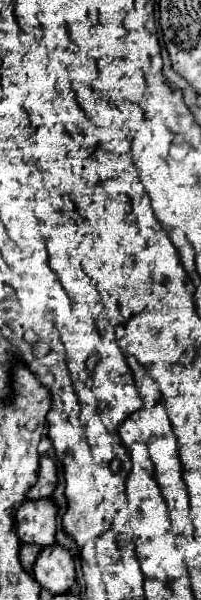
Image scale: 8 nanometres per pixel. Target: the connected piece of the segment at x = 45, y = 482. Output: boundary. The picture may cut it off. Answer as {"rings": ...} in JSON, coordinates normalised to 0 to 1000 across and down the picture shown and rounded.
{"rings":[[[244,760],[194,763],[194,793],[184,803],[144,813],[144,830],[194,833],[194,830],[244,830],[264,813],[284,807],[284,780]]]}

